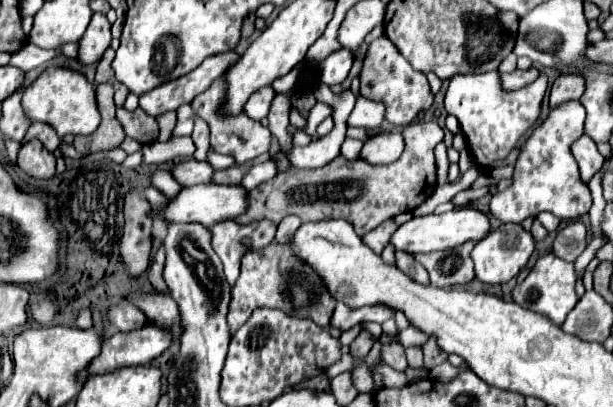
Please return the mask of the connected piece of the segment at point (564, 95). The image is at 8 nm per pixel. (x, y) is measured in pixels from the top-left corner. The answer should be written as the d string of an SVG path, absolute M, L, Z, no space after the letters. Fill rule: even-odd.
M561 74L553 86L551 86L551 108L569 102L569 100L577 100L583 94L585 86L583 86L583 78L579 78L577 74Z

